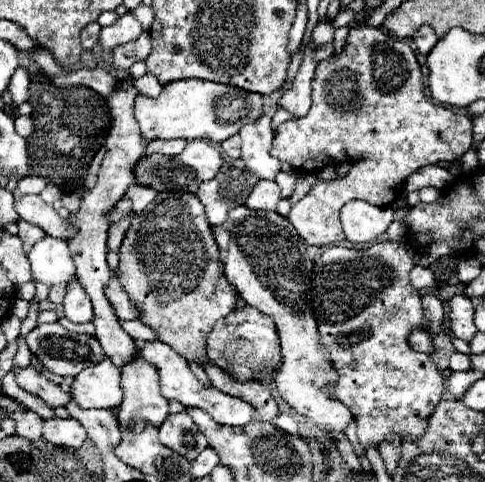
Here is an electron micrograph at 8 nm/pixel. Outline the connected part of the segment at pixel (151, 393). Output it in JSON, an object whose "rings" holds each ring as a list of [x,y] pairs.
{"rings":[[[142,341],[138,343],[138,359],[130,365],[122,369],[122,391],[124,391],[124,399],[118,407],[118,425],[122,433],[142,433],[146,423],[160,427],[162,421],[168,415],[168,399],[160,393],[160,383],[158,383],[158,373],[154,371],[154,365],[146,363],[146,359],[140,357],[140,347]]]}

